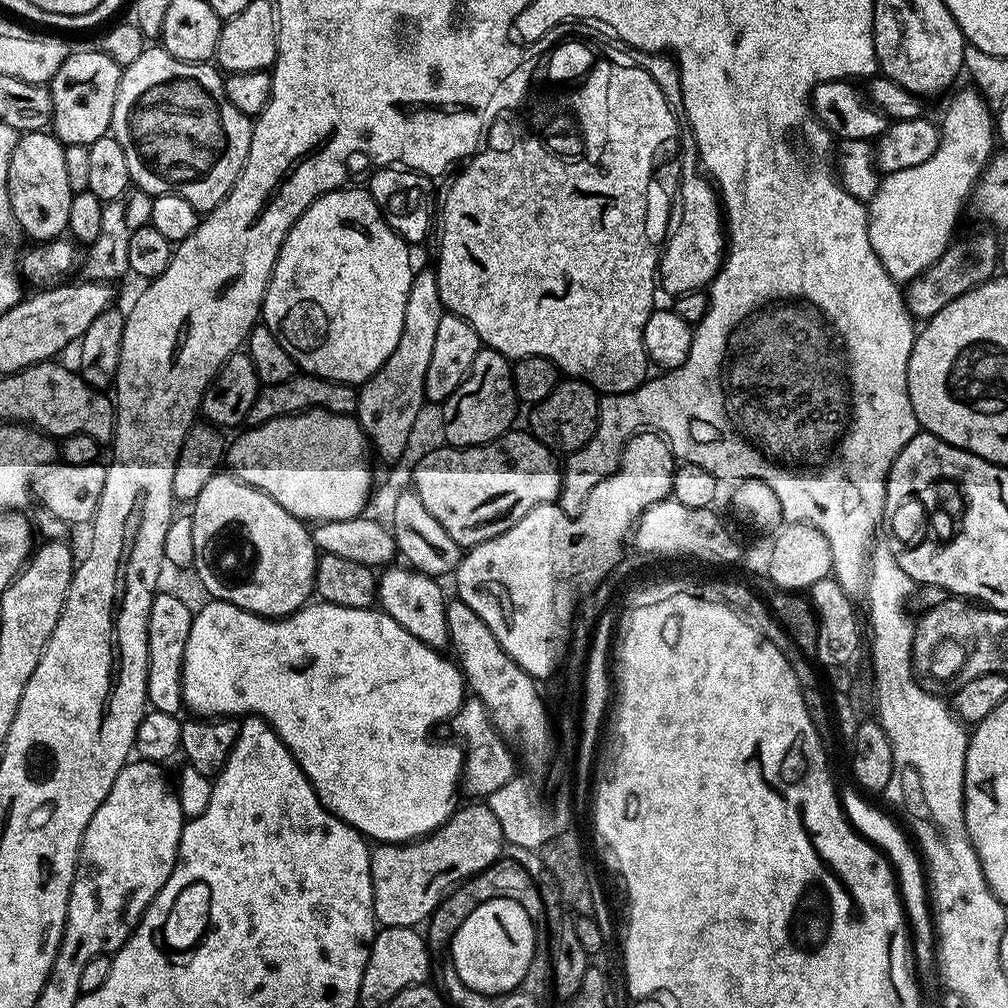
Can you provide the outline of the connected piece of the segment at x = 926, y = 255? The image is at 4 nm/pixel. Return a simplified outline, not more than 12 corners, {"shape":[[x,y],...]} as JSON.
{"shape":[[979,87],[959,88],[938,150],[887,173],[868,244],[897,282],[948,249],[993,151]]}

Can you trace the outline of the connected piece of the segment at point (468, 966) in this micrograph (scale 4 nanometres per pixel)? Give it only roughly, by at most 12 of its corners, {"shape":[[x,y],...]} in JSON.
{"shape":[[510,898],[482,902],[450,943],[451,971],[487,996],[536,960],[536,928]]}

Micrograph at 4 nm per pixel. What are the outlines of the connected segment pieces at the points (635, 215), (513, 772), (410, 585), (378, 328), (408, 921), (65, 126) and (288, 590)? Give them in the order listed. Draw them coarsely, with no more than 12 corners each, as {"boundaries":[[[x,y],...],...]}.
{"boundaries":[[[532,144],[443,193],[445,309],[632,392],[670,224]],[[480,700],[456,711],[468,798],[517,775],[517,757]],[[407,566],[379,573],[376,599],[398,626],[449,647],[441,581]],[[372,195],[284,235],[262,322],[301,373],[360,386],[406,318],[409,245]],[[484,802],[429,836],[377,843],[377,925],[425,923],[506,841]],[[73,51],[50,81],[61,144],[109,135],[122,68]],[[217,470],[191,501],[192,568],[255,616],[309,603],[309,525]]]}

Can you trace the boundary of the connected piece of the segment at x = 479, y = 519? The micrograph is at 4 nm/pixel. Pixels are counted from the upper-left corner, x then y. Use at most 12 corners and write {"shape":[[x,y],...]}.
{"shape":[[527,431],[436,448],[411,487],[465,549],[560,495]]}

